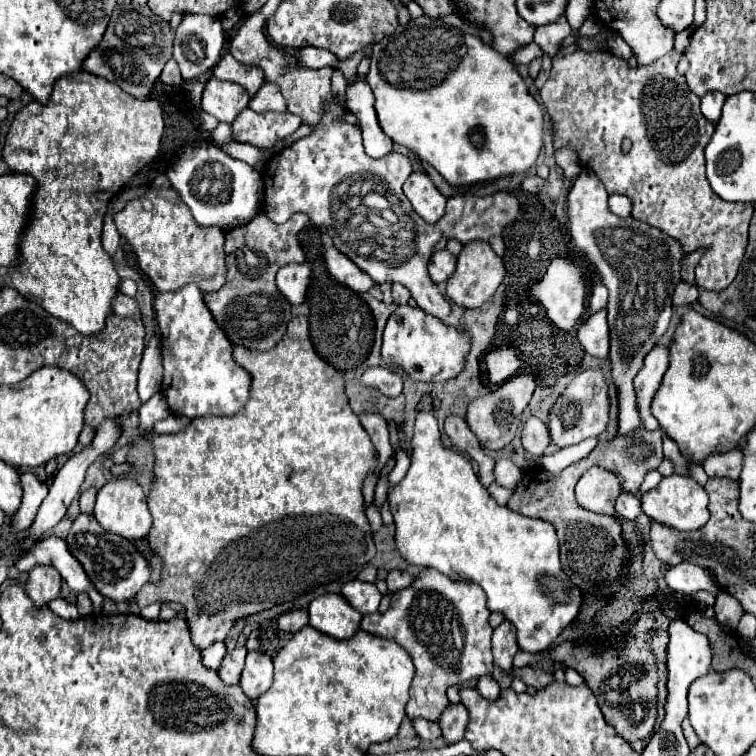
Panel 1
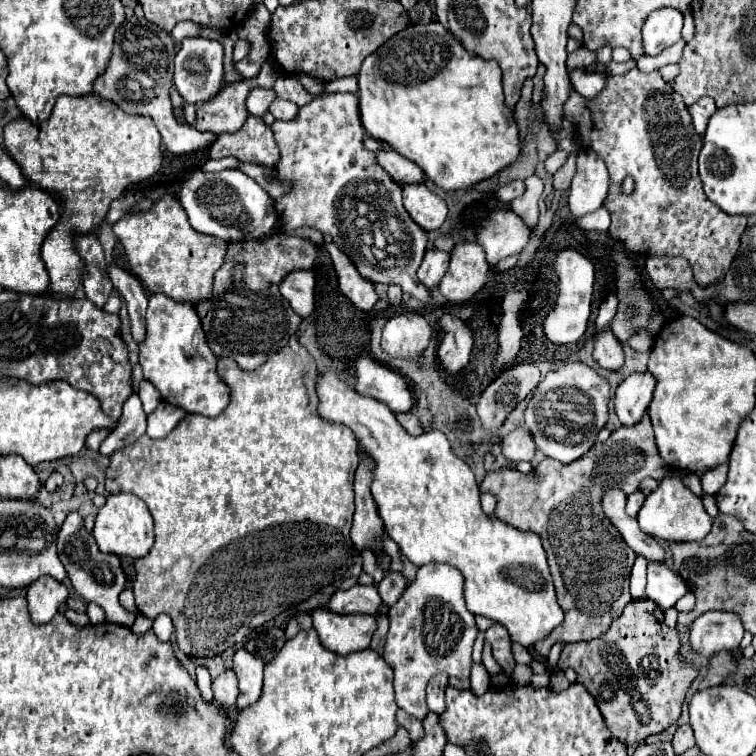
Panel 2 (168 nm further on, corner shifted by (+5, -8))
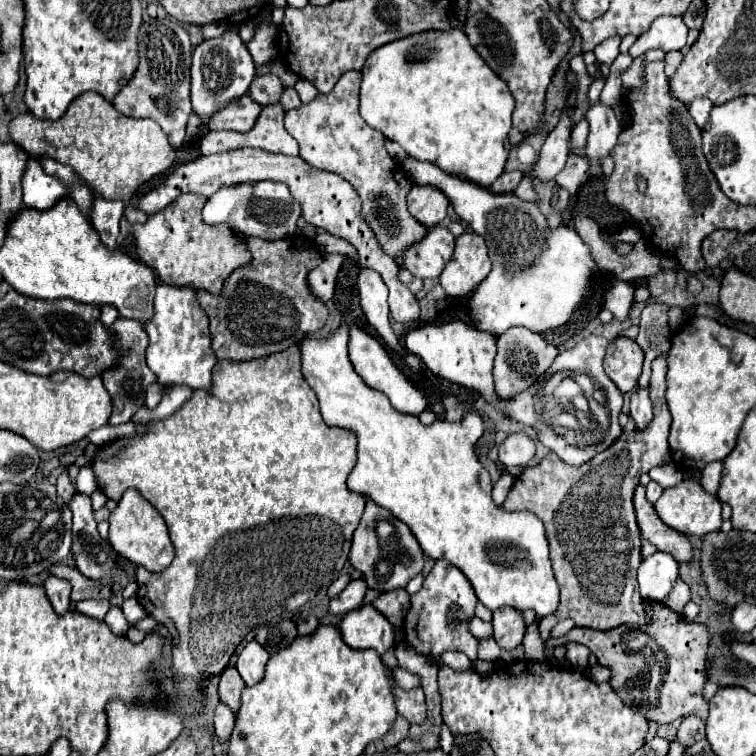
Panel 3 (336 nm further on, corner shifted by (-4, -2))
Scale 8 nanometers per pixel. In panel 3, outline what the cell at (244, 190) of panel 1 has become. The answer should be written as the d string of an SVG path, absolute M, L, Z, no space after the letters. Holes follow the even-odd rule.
M260 181L260 183L238 183L222 185L202 207L202 219L208 225L228 225L240 237L260 239L284 239L296 231L300 207L292 199L284 183Z

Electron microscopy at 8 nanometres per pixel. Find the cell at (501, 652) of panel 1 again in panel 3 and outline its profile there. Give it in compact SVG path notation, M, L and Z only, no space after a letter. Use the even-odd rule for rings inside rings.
M500 607L494 611L494 641L500 645L500 649L510 651L522 645L524 639L524 619L522 613L512 607Z

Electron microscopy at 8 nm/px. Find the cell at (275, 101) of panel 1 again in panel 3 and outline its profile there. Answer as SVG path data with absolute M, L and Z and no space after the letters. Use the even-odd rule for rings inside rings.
M268 73L262 77L254 77L248 93L260 105L274 105L274 103L278 103L282 91L284 91L284 87L282 87L280 79L276 75Z

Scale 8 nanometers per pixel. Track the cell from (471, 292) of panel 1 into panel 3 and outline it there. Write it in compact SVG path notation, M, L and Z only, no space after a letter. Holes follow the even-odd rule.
M462 233L456 237L456 249L440 275L440 285L450 297L466 297L488 277L490 267L484 237L478 233Z

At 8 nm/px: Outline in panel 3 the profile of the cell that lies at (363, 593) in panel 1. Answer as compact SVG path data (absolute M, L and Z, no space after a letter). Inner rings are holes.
M354 579L350 581L350 585L330 601L330 613L334 615L344 615L348 611L354 611L362 605L364 595L368 591L368 585L364 579Z

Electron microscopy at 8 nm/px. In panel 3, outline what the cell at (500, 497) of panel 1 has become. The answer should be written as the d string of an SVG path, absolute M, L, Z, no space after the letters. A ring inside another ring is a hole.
M502 473L502 475L500 475L500 479L494 483L492 499L494 499L494 503L496 503L496 505L502 505L502 503L504 503L504 499L506 499L508 491L512 489L512 483L514 483L514 477L512 477L512 475L508 475L508 473Z

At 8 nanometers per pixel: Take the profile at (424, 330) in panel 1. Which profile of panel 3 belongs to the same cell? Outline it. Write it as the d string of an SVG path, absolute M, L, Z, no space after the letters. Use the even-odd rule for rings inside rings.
M246 147L246 149L222 151L222 153L208 155L208 157L198 157L194 161L174 169L162 185L158 185L150 193L146 193L136 205L144 213L152 215L152 213L160 211L162 207L166 207L168 203L172 203L182 193L198 193L198 195L208 197L218 187L228 185L228 183L264 181L264 179L286 183L290 193L292 193L292 197L298 201L298 205L302 209L302 217L308 223L312 223L316 227L322 227L332 235L340 235L342 239L348 239L348 243L352 243L358 249L360 265L364 265L368 269L374 269L374 271L378 271L382 275L386 287L390 289L388 305L390 305L390 315L392 315L392 319L396 323L406 325L406 323L418 321L418 317L420 317L418 301L416 301L414 293L410 293L410 289L400 283L400 279L398 279L398 271L400 269L394 263L394 259L384 255L384 251L380 251L380 245L376 243L374 233L370 231L370 227L366 225L366 221L360 215L360 197L356 195L352 185L346 183L336 173L328 173L328 171L322 171L322 169L316 169L316 167L308 165L300 155L288 157L288 155L278 155L278 153L260 151L260 149L248 149Z

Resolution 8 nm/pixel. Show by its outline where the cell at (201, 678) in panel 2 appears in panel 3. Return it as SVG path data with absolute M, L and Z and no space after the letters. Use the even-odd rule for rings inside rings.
M218 701L214 709L214 727L216 727L216 735L220 741L226 741L234 727L234 713L230 711L230 707L224 707L222 701Z

